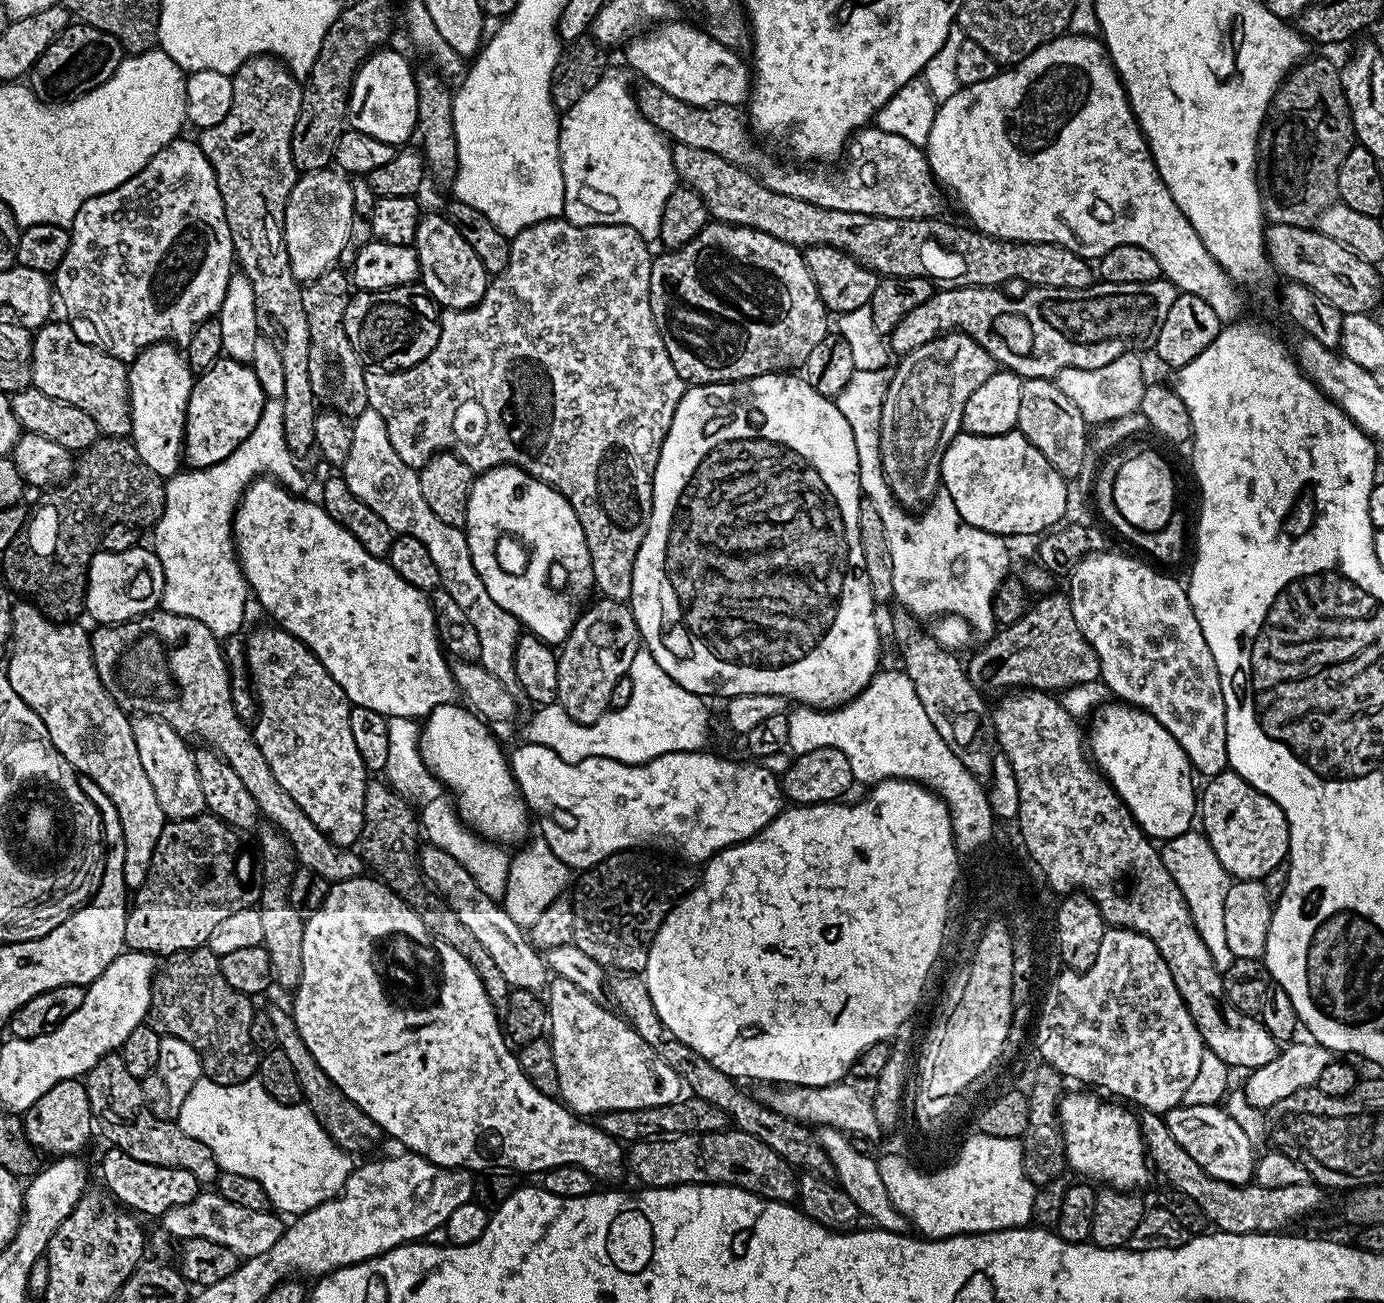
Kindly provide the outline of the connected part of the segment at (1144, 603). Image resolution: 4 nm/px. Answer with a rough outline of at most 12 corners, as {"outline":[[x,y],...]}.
{"outline":[[1090,552],[1066,595],[1117,701],[1204,778],[1226,706],[1188,589]]}

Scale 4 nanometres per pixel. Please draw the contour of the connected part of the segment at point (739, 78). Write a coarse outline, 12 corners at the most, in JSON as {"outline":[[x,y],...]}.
{"outline":[[665,22],[628,64],[687,104],[743,105],[750,68],[703,27]]}

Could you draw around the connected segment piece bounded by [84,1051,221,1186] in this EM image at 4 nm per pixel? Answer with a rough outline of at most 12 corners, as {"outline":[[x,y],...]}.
{"outline":[[119,1051],[84,1089],[107,1143],[138,1162],[190,1170],[221,1170],[210,1146],[159,1120]]}

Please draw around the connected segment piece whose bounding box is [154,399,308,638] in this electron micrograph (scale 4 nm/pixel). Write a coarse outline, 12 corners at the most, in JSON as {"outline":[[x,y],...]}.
{"outline":[[265,399],[222,462],[167,477],[154,551],[160,608],[218,638],[250,589],[232,521],[249,484],[308,480]]}

